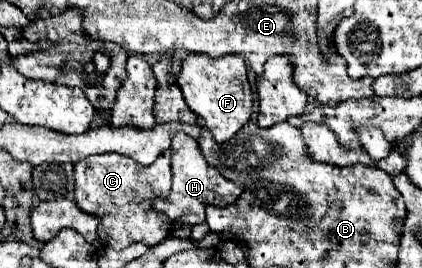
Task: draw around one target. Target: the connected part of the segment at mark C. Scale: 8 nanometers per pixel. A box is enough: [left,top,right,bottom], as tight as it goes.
[74,151,172,250]

